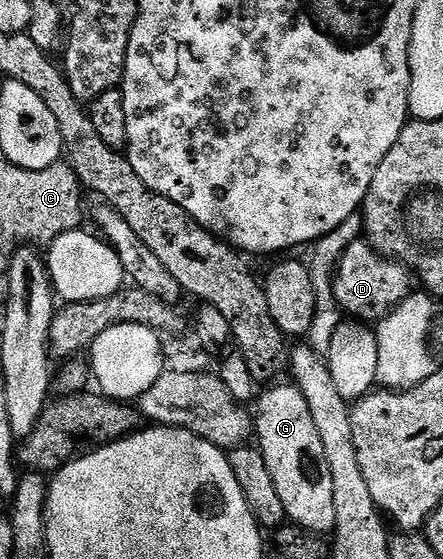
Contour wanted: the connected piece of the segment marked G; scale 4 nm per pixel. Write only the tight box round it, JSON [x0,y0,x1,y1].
[255,382,335,536]

